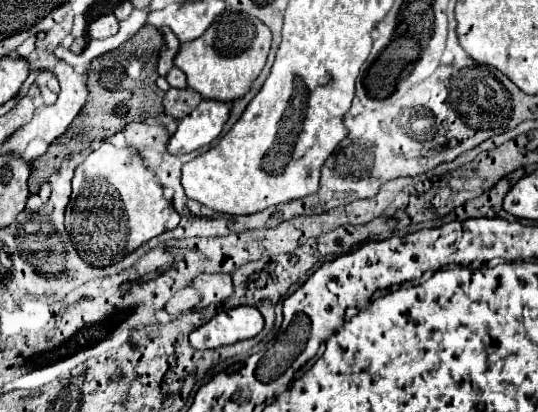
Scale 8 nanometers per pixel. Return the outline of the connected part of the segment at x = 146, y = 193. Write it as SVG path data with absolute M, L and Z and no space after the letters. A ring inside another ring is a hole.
M100 143L100 147L96 147L86 157L86 161L76 167L76 173L72 179L72 195L66 207L64 227L74 247L78 249L80 257L88 261L90 265L96 263L96 267L104 267L104 265L118 263L120 259L124 259L128 253L132 253L134 249L138 249L142 243L150 241L152 237L164 231L176 229L178 223L180 223L178 213L174 211L172 203L164 199L162 187L154 181L154 173L146 169L144 161L138 157L138 153L134 153L134 149L126 149L126 147L118 149L110 143Z

